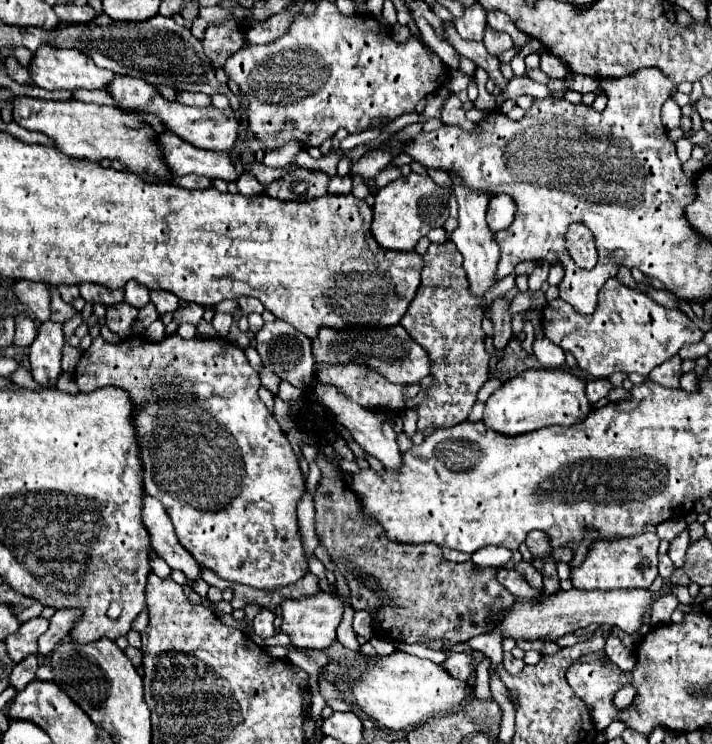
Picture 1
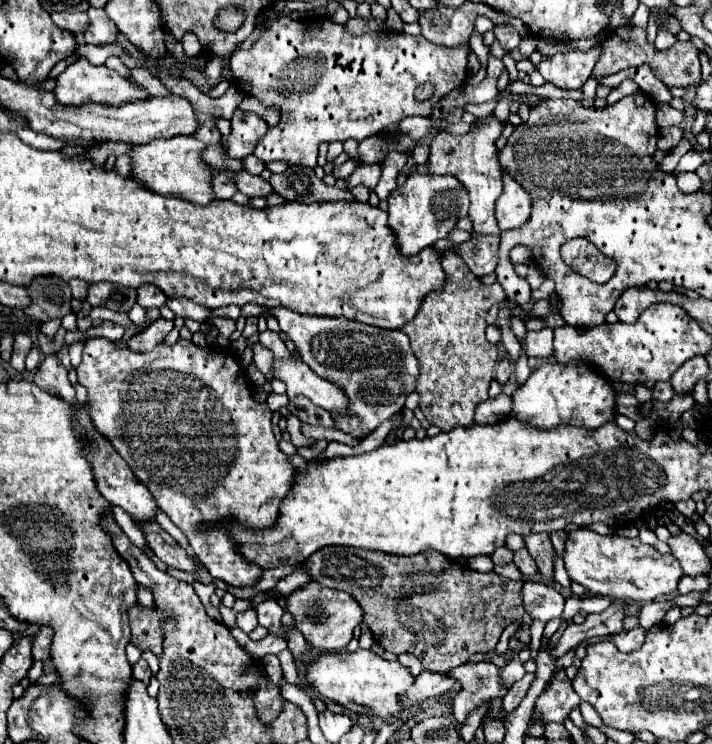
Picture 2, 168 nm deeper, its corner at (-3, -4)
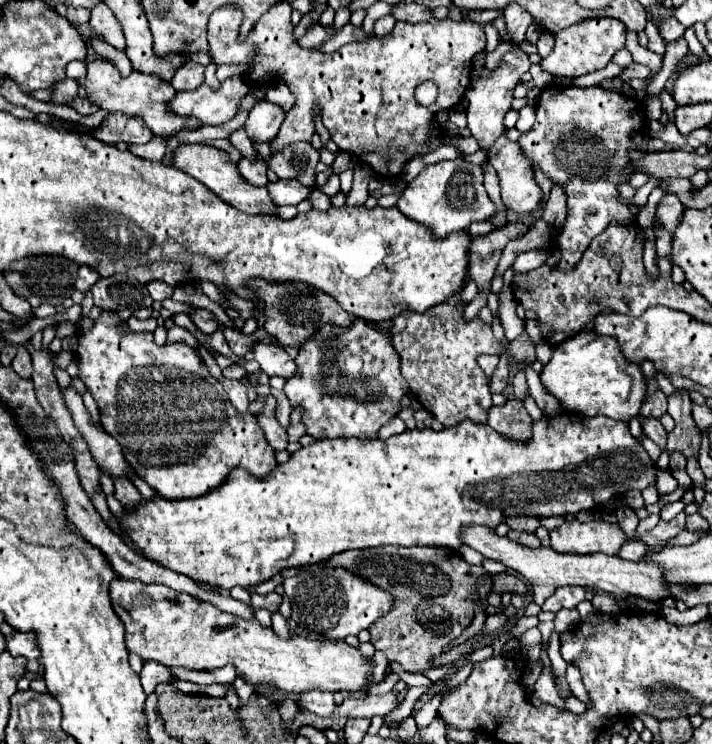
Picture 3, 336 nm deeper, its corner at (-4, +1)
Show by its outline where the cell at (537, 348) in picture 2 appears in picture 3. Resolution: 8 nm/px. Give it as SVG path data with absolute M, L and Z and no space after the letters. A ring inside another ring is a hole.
M502 286L502 290L498 292L498 302L500 302L498 318L504 328L504 334L508 340L514 340L524 332L524 320L520 320L518 314L514 312L514 296L510 286Z

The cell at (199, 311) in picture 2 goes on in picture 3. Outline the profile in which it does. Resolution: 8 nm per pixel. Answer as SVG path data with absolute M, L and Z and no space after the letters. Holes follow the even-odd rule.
M196 310L190 314L190 318L196 324L196 328L202 330L204 334L214 334L218 330L218 326L216 326L218 322L216 322L214 314L210 314L208 310Z

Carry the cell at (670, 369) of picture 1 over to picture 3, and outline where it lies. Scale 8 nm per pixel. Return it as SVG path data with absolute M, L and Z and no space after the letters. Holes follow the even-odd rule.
M656 390L656 392L652 392L646 398L646 402L644 402L642 410L640 410L640 416L654 416L656 420L660 420L660 416L666 414L666 408L668 408L668 404L666 404L664 392L662 390Z

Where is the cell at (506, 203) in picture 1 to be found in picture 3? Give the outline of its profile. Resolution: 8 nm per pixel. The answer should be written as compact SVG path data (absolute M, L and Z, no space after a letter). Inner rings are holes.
M500 136L500 140L492 146L492 156L488 162L498 172L502 202L508 210L530 214L542 204L544 192L536 184L532 164L526 160L526 154L518 142Z

